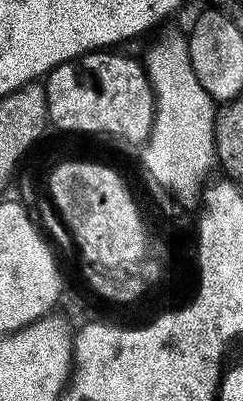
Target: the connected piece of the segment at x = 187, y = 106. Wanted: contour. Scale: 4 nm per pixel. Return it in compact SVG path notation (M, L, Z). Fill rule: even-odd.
M172 32L156 41L146 54L144 67L155 96L153 130L141 149L144 166L150 178L174 195L181 207L195 207L201 199L206 178L216 164L216 102L196 77L189 41L184 34Z

